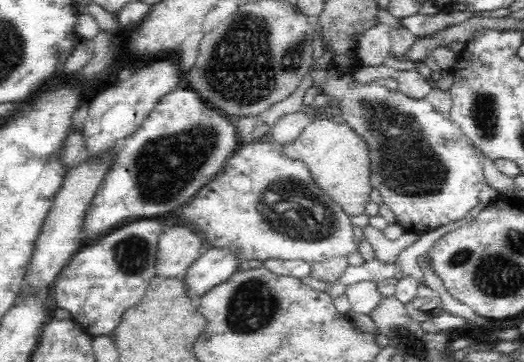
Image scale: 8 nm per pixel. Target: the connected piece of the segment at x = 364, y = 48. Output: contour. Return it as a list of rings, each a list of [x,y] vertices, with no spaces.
[[[376,22],[371,28],[363,31],[357,42],[357,58],[364,66],[379,66],[383,59],[389,56],[391,41],[389,31],[391,27],[387,24]]]

